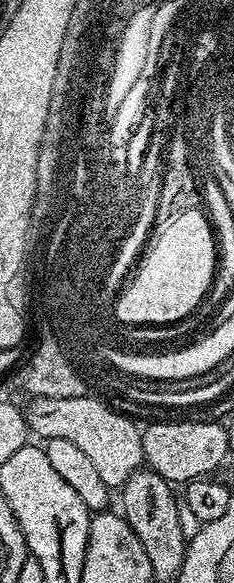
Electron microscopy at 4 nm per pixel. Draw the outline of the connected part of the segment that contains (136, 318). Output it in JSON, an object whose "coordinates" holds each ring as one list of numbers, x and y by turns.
{"coordinates":[[186,209,167,225,157,228,158,237,151,236,146,242,132,276,118,294,115,315,122,325,155,327,182,323,198,304,205,302,213,283,216,260,211,222,200,210]]}

